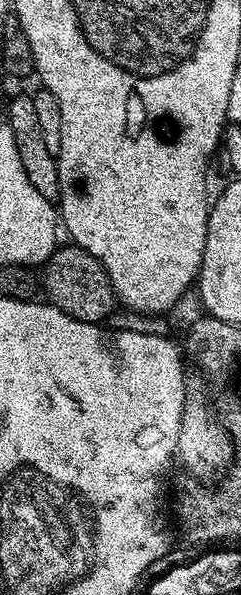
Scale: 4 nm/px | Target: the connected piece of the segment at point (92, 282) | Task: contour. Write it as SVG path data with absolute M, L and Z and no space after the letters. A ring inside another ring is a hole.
M61 244L43 266L43 296L74 319L93 323L107 322L108 312L114 307L117 308L118 298L112 292L112 284L104 264L94 259L94 255L90 255L90 251L86 251L82 246L67 244Z

